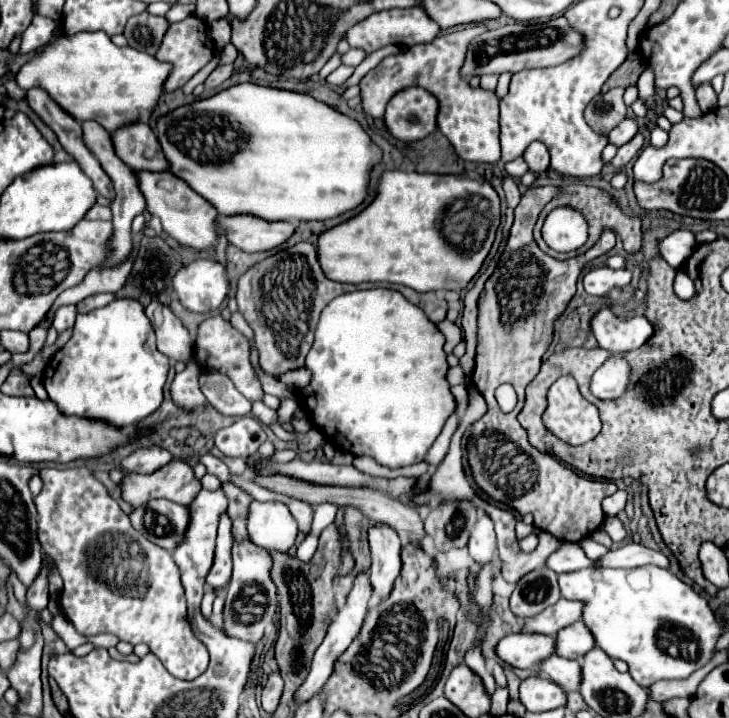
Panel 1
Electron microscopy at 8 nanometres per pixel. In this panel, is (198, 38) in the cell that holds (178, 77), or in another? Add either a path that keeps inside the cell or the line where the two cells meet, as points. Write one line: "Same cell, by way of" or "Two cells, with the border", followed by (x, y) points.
Same cell, by way of (186, 56)

